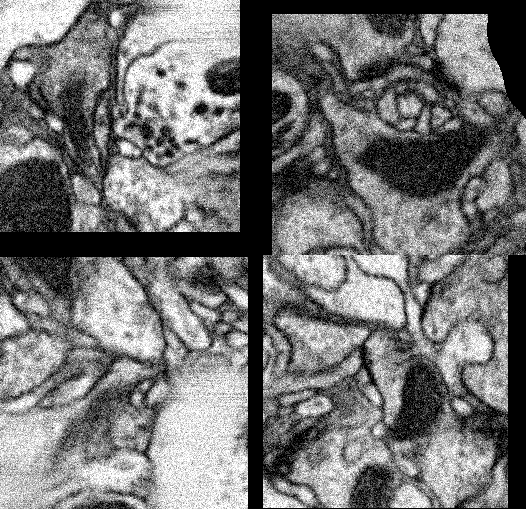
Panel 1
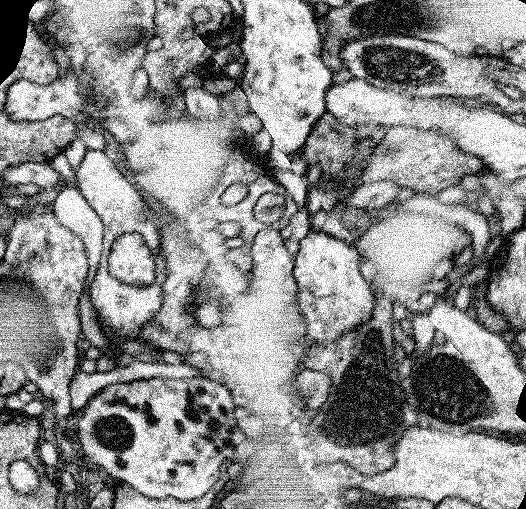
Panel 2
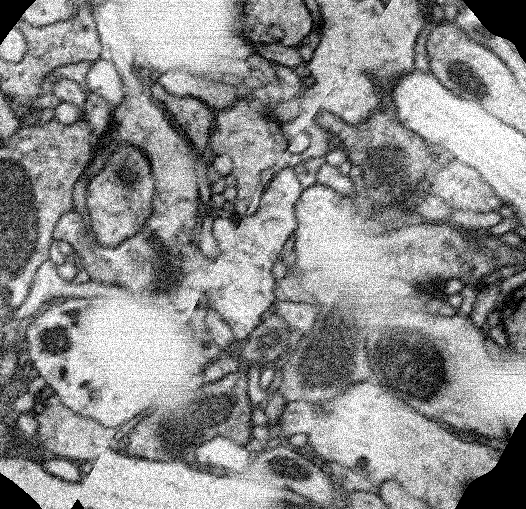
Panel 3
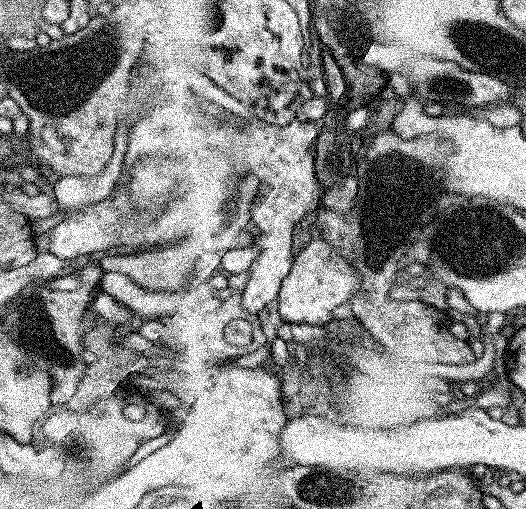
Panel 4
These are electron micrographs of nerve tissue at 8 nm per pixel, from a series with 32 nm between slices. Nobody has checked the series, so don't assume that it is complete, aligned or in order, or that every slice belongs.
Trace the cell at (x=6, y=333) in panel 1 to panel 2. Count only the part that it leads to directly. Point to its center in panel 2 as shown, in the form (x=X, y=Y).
(x=423, y=327)

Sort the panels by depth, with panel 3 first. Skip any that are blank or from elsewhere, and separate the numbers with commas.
3, 4, 2, 1

